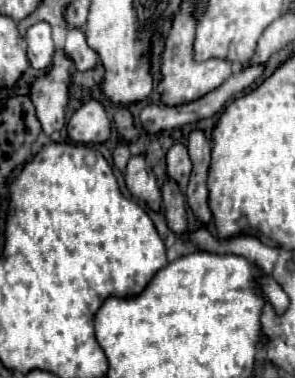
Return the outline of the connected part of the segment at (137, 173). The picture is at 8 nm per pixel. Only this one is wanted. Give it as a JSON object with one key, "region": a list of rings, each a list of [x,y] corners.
{"region":[[[132,157],[126,167],[126,187],[128,191],[144,201],[152,211],[160,211],[162,207],[162,193],[158,187],[158,181],[144,161],[144,157]]]}

